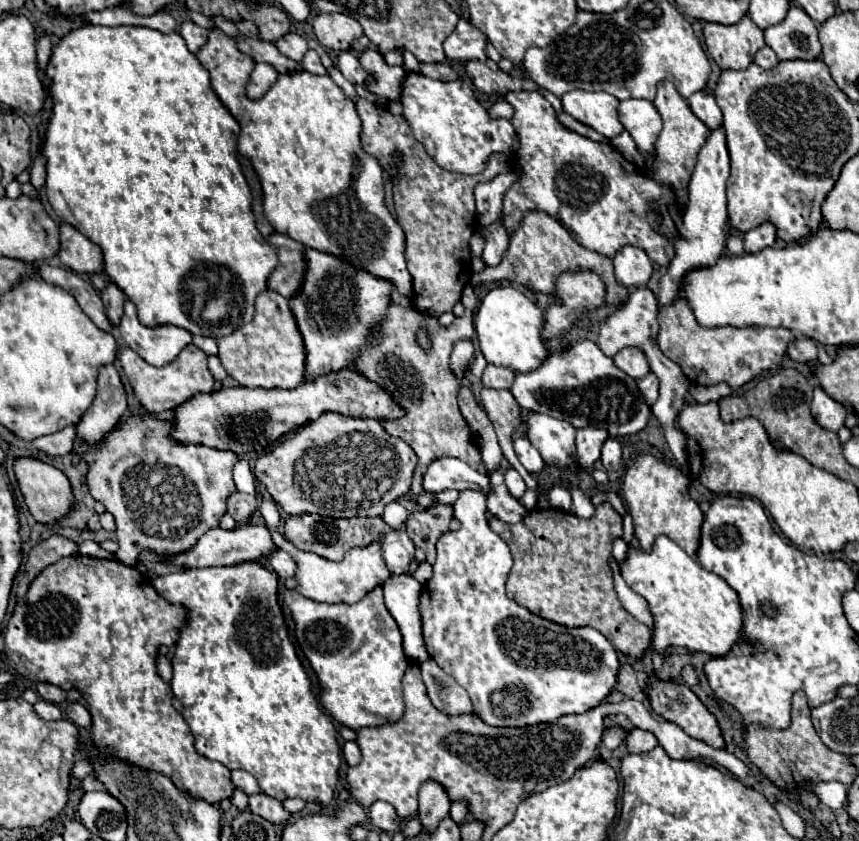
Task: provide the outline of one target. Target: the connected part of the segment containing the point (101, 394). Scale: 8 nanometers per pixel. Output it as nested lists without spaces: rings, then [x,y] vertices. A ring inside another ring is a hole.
[[[102,365],[98,369],[98,391],[76,425],[76,435],[84,445],[94,445],[98,439],[108,435],[122,419],[126,411],[126,391],[114,365]]]

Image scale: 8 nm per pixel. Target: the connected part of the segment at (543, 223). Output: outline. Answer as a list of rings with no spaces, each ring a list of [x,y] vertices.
[[[542,211],[526,213],[524,219],[522,219],[520,229],[510,239],[510,245],[508,245],[508,251],[506,251],[502,263],[498,267],[486,267],[484,271],[474,273],[470,283],[472,283],[472,287],[476,287],[476,285],[508,279],[512,283],[524,285],[524,287],[534,289],[538,293],[554,295],[556,281],[566,271],[594,271],[596,275],[602,277],[602,281],[606,285],[604,305],[606,307],[620,307],[620,305],[624,305],[624,301],[628,297],[628,291],[616,283],[612,259],[582,247],[562,223],[558,223],[556,219],[552,219],[550,215],[546,215]]]

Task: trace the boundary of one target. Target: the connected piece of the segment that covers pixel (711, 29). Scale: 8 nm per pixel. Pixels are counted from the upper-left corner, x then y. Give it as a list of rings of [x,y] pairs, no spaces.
[[[746,15],[736,25],[720,25],[720,23],[704,23],[704,41],[706,49],[712,55],[712,59],[720,65],[720,69],[746,69],[756,51],[764,47],[764,31],[752,23],[752,19]]]

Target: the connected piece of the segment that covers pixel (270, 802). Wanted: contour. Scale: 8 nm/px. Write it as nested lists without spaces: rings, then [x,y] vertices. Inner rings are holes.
[[[264,793],[248,795],[248,809],[252,813],[268,819],[270,823],[286,823],[292,817],[292,813],[288,813],[278,799],[272,799]]]

